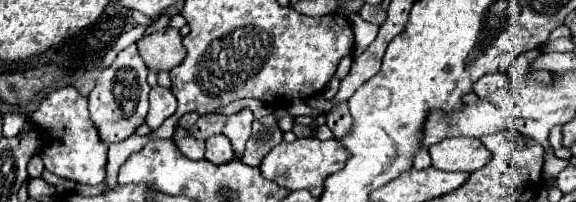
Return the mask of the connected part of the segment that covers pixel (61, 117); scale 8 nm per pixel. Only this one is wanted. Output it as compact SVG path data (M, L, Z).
M74 87L56 89L44 97L38 111L32 115L32 123L44 131L44 149L40 151L40 157L48 171L80 185L98 185L104 181L108 147L100 141L100 135L88 117L88 99L82 97Z

